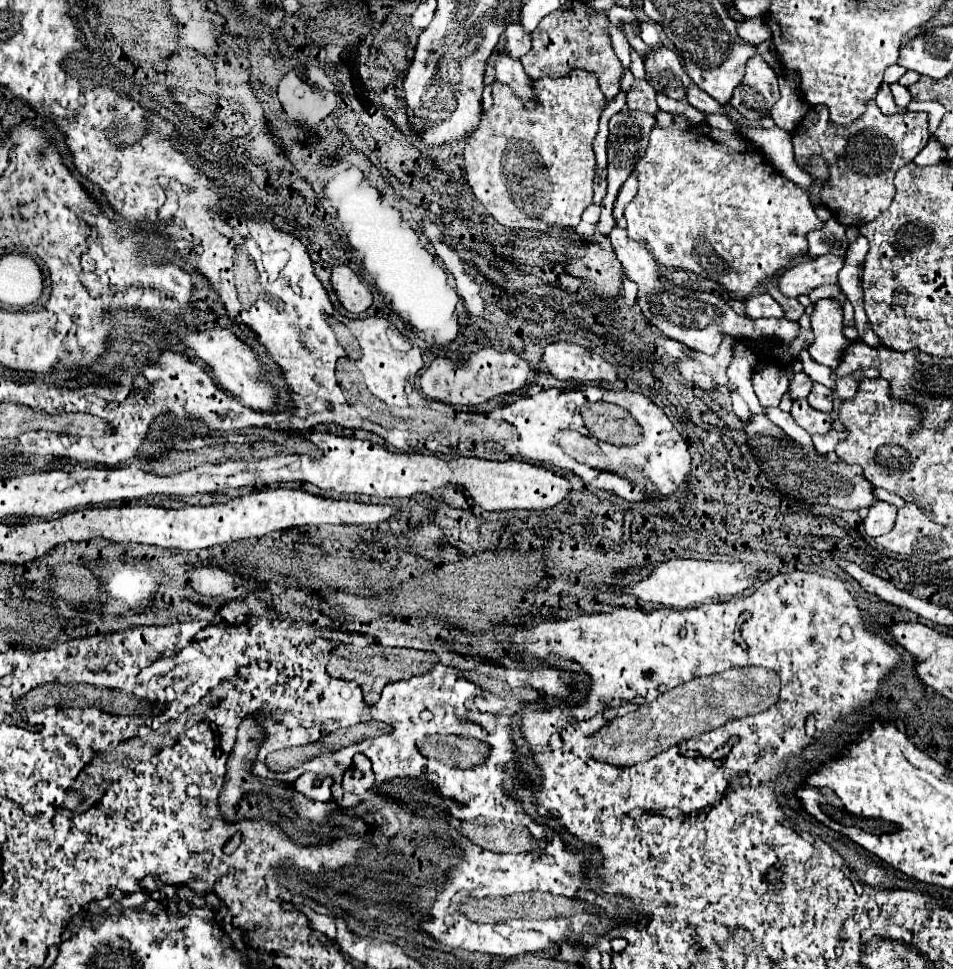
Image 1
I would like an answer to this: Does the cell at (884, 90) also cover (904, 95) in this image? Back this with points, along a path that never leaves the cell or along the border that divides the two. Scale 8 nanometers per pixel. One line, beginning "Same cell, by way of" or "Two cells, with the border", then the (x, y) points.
Two cells, with the border (890, 85), (892, 94), (894, 95), (894, 102), (896, 102), (896, 104), (898, 104), (900, 108), (905, 109)

